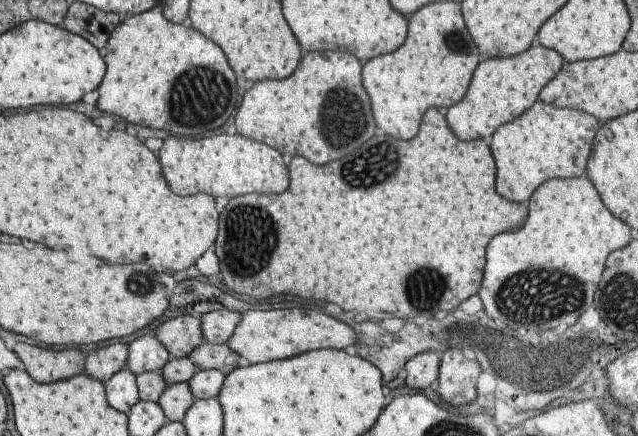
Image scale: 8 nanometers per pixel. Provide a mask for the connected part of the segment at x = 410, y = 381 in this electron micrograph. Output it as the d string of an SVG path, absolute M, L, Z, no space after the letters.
M422 352L405 363L407 372L406 382L409 388L423 390L434 386L440 366L440 354L436 352Z

